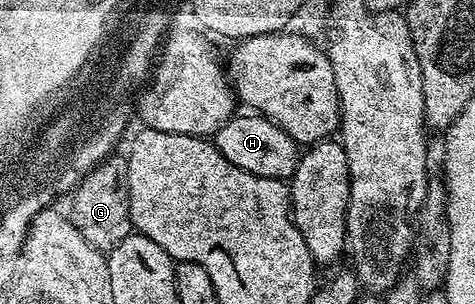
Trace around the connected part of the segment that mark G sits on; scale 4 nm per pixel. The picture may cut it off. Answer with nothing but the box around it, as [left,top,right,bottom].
[70,153,132,253]

